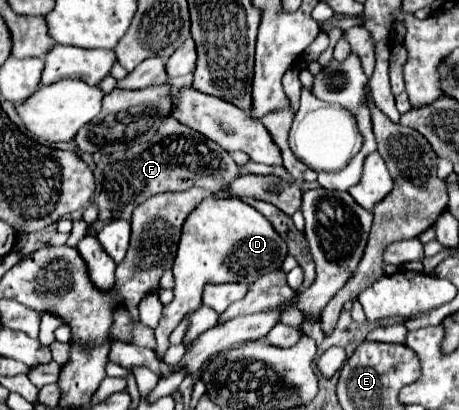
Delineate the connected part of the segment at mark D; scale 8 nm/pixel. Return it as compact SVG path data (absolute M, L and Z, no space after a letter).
M214 195L202 199L202 203L188 215L182 229L178 253L172 267L176 279L174 301L164 305L164 319L160 319L160 327L154 331L156 359L164 357L166 349L170 347L170 333L178 327L178 323L202 305L204 285L232 281L246 285L254 283L260 275L268 275L280 269L286 255L288 247L272 223L268 223L264 215L260 215L242 199L222 199Z

